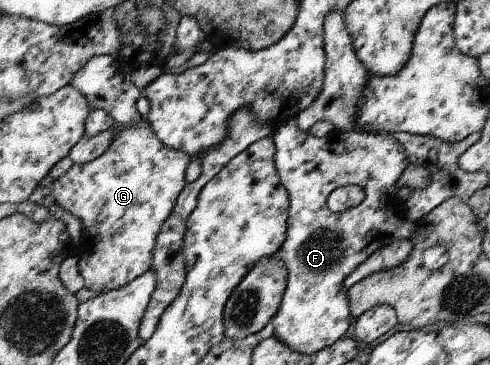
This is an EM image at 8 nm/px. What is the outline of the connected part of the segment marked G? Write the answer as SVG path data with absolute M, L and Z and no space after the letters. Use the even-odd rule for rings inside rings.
M146 117L129 128L117 126L115 129L116 137L103 155L92 162L73 164L52 185L53 199L84 222L83 242L78 251L78 268L84 279L83 292L89 295L107 294L108 291L127 286L151 269L158 233L168 221L175 202L185 187L185 171L192 160L192 156L184 151L163 143Z

